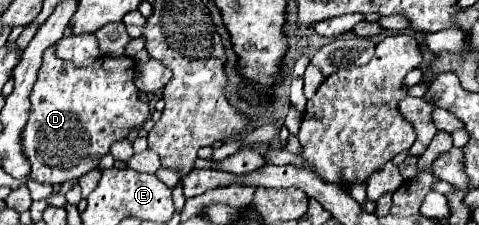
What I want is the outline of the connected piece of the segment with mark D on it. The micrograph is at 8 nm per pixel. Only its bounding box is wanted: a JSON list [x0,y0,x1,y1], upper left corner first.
[21,45,149,185]

